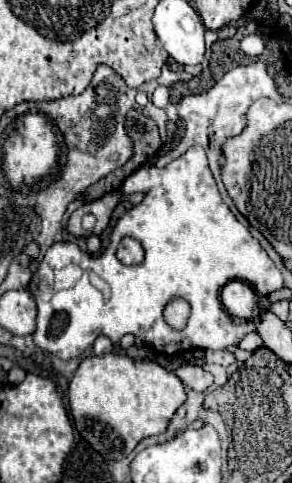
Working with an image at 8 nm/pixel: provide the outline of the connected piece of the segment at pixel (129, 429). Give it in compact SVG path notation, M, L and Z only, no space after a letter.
M112 352L104 356L86 358L78 366L74 378L70 380L68 392L70 392L70 412L74 416L76 430L108 462L126 458L144 438L164 434L176 410L186 402L184 384L174 372L168 372L156 362L134 362L128 356Z

